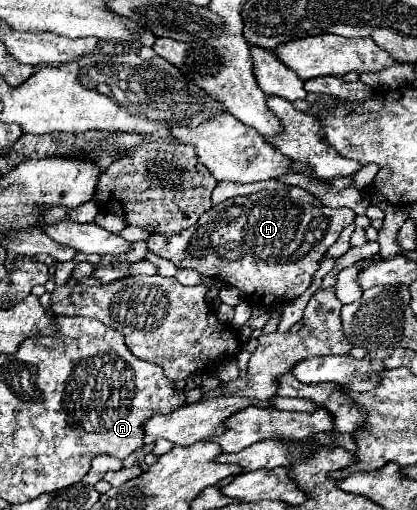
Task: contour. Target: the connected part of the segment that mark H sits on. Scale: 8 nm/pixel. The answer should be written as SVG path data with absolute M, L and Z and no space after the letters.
M301 187L259 191L243 197L231 197L219 205L213 205L199 217L195 225L177 235L165 237L153 233L147 239L147 247L151 253L173 261L179 269L195 269L201 275L223 279L255 301L295 301L311 285L311 279L327 249L337 241L339 233L353 223L353 219L355 213L351 209L325 207L317 197Z

